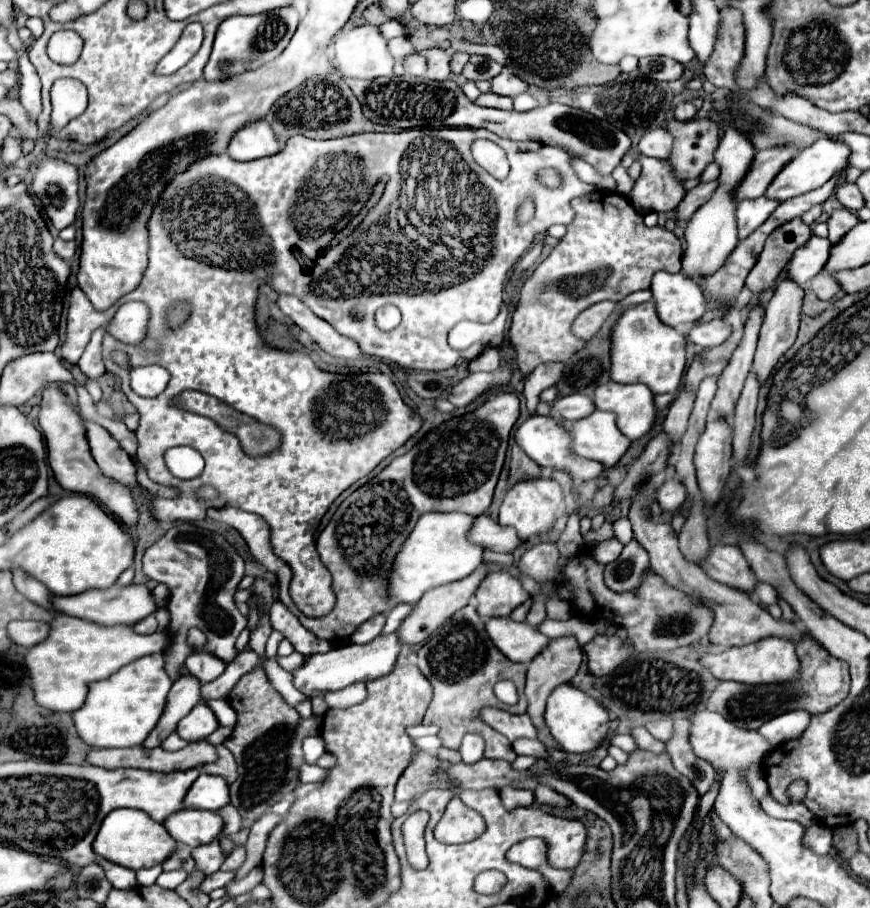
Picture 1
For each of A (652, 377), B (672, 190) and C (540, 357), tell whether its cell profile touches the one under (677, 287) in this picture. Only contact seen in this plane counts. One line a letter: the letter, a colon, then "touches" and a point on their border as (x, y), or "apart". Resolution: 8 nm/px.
A: touches (660, 319)
B: apart
C: touches (664, 271)

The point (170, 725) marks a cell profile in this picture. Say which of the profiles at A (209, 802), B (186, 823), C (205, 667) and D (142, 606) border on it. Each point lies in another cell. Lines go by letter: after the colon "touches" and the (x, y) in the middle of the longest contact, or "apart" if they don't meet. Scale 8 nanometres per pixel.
A: apart
B: apart
C: touches (196, 676)
D: apart

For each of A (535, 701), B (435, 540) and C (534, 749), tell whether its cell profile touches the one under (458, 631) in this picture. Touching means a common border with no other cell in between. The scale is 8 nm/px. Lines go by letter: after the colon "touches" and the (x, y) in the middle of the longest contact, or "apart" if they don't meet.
A: touches (524, 688)
B: apart
C: touches (513, 749)

